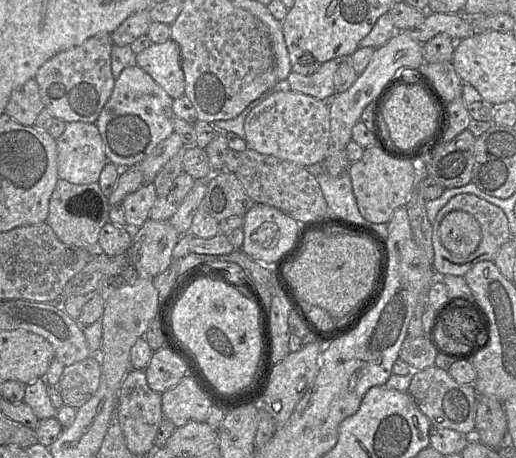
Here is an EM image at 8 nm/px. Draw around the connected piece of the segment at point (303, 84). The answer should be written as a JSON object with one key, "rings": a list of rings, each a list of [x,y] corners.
{"rings":[[[332,59],[322,63],[319,69],[310,76],[303,76],[292,71],[287,78],[290,89],[321,101],[330,101],[335,95],[333,79],[340,60]]]}

